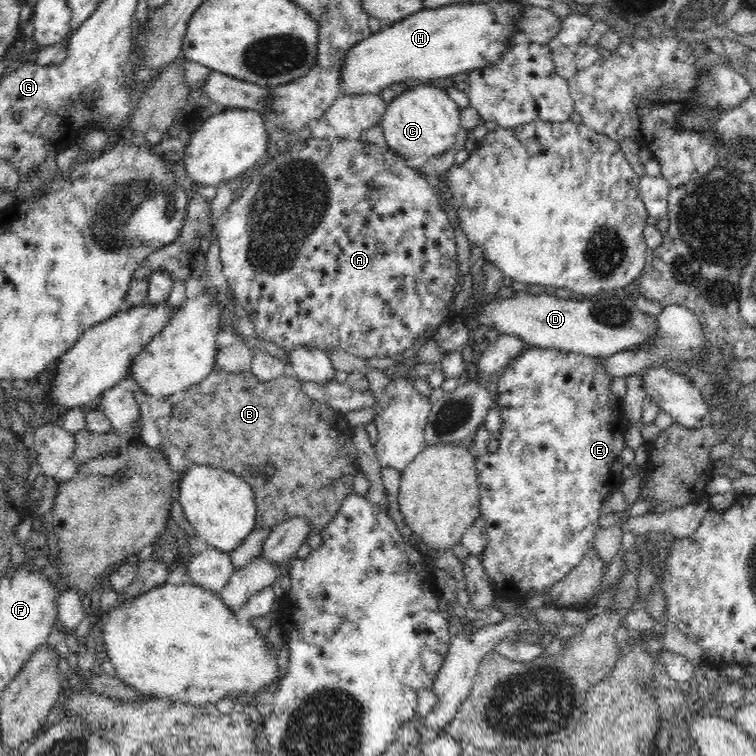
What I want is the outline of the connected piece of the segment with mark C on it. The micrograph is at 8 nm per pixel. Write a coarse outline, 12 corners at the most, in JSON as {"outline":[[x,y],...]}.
{"outline":[[444,87],[409,88],[379,126],[404,158],[444,154],[461,129]]}

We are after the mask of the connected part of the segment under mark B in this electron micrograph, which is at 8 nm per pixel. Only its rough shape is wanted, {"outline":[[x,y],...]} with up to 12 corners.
{"outline":[[215,366],[168,441],[252,487],[254,531],[321,534],[359,472],[352,432],[284,374]]}

